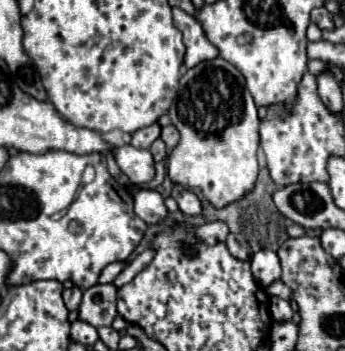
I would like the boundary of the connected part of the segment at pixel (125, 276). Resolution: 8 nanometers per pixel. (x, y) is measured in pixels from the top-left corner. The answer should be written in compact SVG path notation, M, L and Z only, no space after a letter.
M148 248L148 250L144 250L142 254L138 254L118 276L116 276L116 280L114 280L114 286L124 286L124 284L128 284L140 270L144 270L144 266L148 266L148 262L154 258L154 248Z

